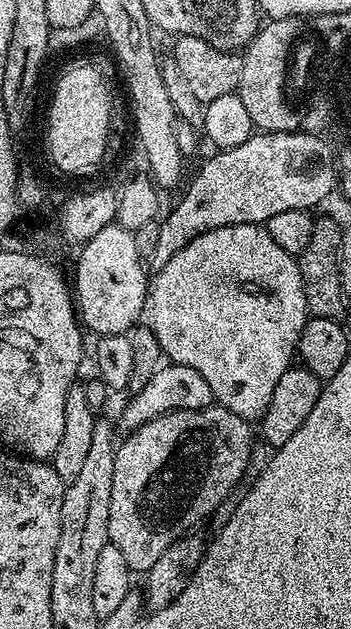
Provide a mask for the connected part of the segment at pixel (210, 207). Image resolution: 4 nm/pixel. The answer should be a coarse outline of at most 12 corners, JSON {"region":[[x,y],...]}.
{"region":[[254,133],[206,158],[151,260],[227,225],[319,208],[325,149]]}

